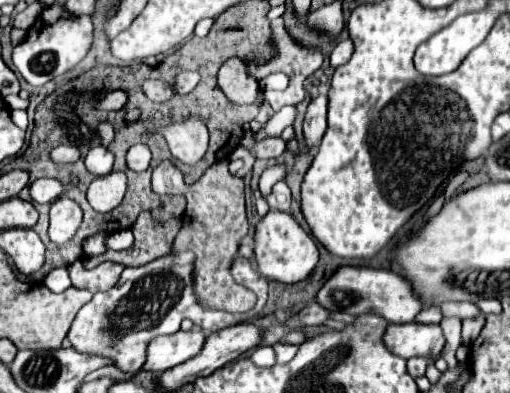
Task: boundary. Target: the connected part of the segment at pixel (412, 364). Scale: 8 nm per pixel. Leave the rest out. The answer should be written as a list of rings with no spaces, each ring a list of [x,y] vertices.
[[[411,357],[407,361],[407,371],[417,377],[417,375],[423,375],[425,369],[427,369],[427,363],[429,363],[429,357]]]

